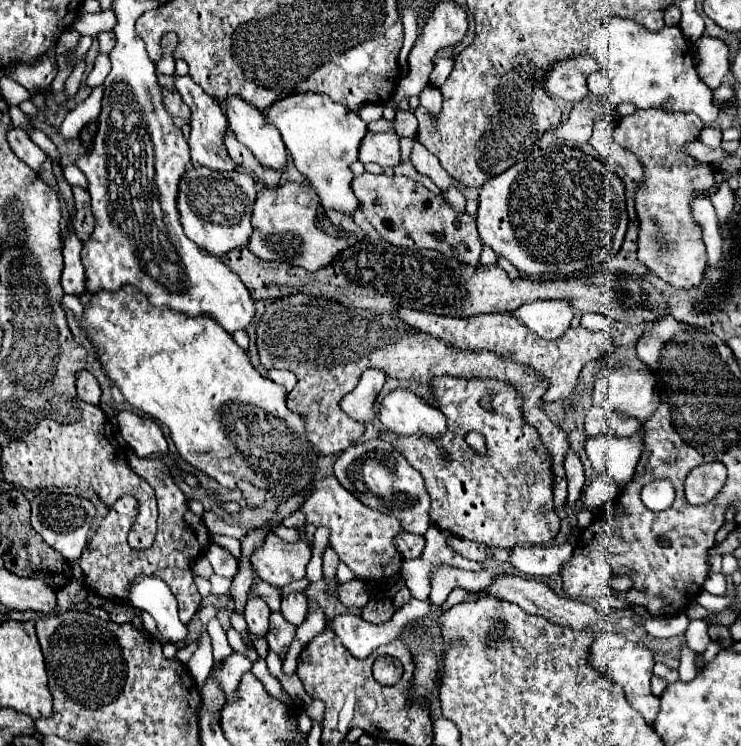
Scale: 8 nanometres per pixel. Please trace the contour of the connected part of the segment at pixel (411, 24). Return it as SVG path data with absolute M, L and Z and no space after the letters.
M408 6L404 8L404 14L402 14L402 20L404 20L404 41L402 49L398 56L398 63L401 68L400 78L403 78L408 73L408 56L414 42L416 42L416 14L414 10Z

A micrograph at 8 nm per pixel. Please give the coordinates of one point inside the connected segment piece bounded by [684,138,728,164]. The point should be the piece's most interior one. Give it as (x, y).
(697, 150)

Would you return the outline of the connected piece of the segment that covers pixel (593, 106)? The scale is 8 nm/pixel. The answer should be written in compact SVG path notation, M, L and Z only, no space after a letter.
M606 18L596 26L596 34L590 36L590 56L596 58L596 62L606 68L608 78L610 78L610 94L602 100L596 102L594 96L588 96L588 100L582 100L578 104L574 104L568 122L564 126L560 126L560 134L564 138L568 138L570 142L588 142L592 136L592 126L596 118L604 118L612 108L616 108L622 102L632 102L636 108L660 108L666 112L694 112L702 118L702 122L712 122L718 116L718 108L712 106L712 90L708 90L708 86L704 86L704 82L700 82L698 74L696 74L696 52L692 42L688 42L682 34L682 30L678 26L664 26L658 32L650 32L644 30L644 26L640 26L638 22L632 22L628 18Z

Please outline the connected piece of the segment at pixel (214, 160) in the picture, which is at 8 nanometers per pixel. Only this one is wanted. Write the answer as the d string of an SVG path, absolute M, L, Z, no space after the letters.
M180 76L176 78L176 88L184 100L184 104L190 108L190 128L192 134L188 138L188 146L192 152L192 164L194 166L208 166L212 170L224 170L224 168L234 168L236 164L232 162L232 158L228 158L226 146L224 146L224 132L228 128L228 120L224 116L224 112L220 110L218 102L208 96L194 80L192 76Z

